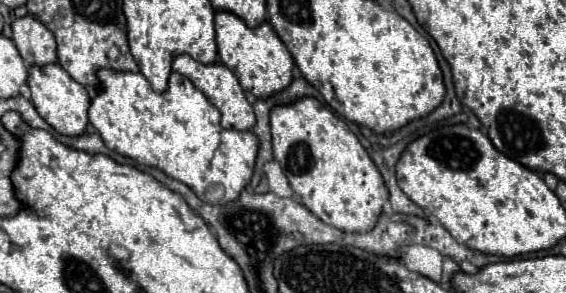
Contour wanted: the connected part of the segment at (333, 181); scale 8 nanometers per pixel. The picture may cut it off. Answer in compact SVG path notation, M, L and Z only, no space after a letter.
M301 98L291 106L271 110L273 156L281 164L293 192L317 218L343 232L369 232L379 216L389 190L349 126L317 98Z

